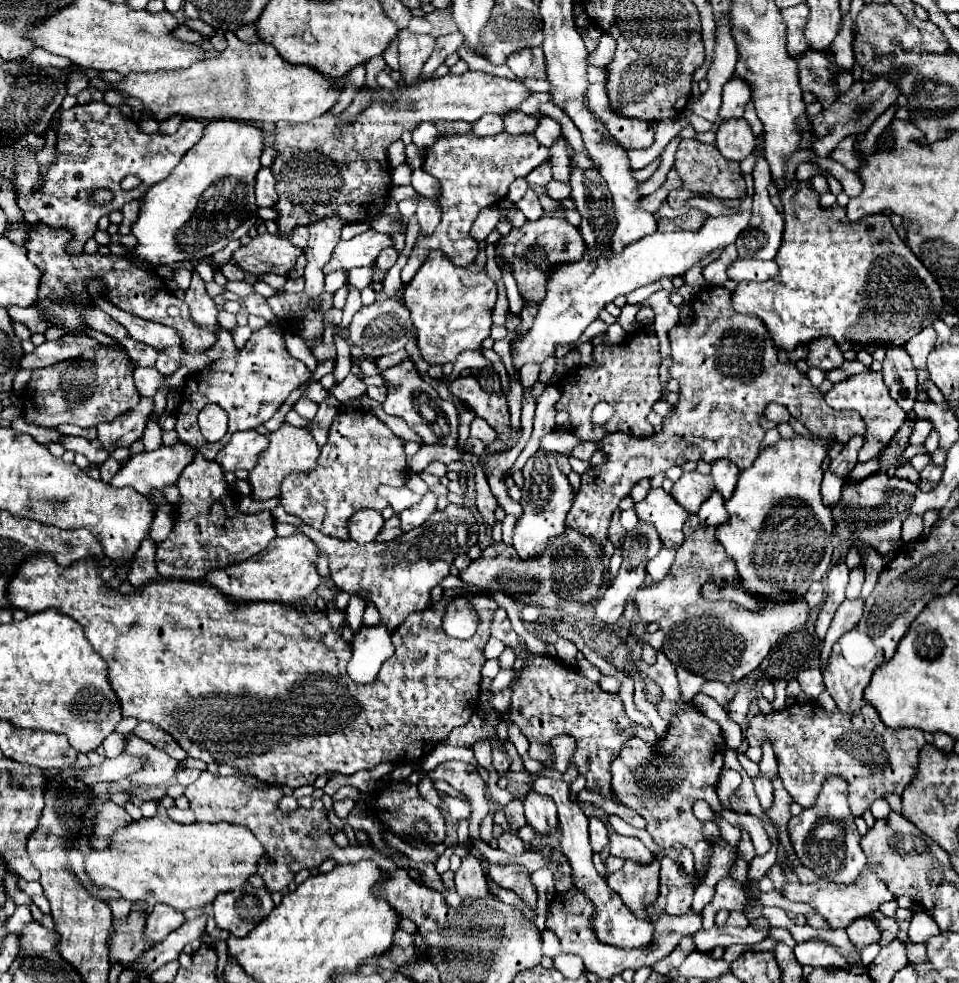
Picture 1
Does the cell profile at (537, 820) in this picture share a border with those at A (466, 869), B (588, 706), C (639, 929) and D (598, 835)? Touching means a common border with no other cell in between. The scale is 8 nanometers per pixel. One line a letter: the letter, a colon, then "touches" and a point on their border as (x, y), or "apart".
A: apart
B: apart
C: touches (552, 800)
D: apart

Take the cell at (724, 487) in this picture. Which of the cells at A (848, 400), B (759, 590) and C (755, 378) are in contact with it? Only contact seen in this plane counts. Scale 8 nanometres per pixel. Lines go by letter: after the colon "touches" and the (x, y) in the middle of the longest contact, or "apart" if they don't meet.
A: apart
B: touches (734, 487)
C: touches (728, 460)

